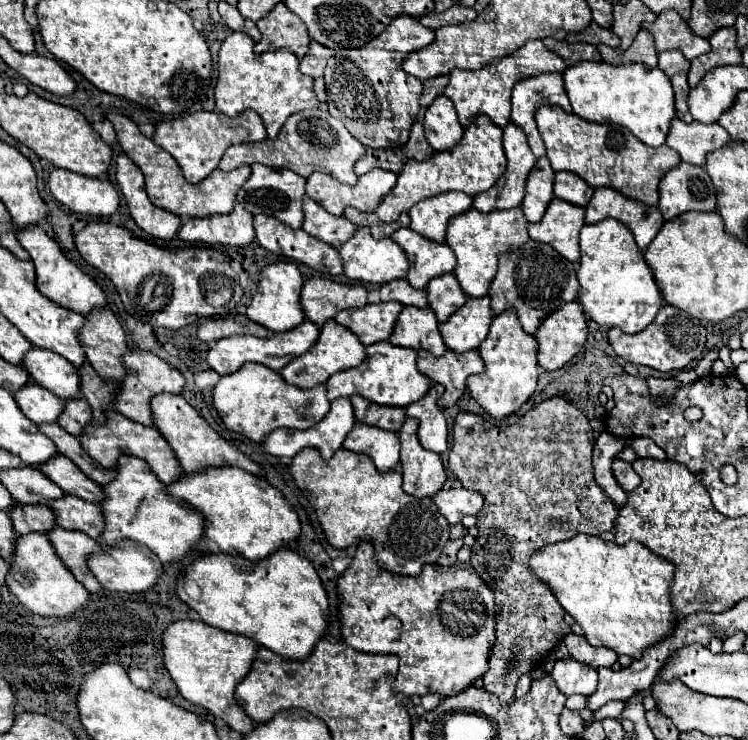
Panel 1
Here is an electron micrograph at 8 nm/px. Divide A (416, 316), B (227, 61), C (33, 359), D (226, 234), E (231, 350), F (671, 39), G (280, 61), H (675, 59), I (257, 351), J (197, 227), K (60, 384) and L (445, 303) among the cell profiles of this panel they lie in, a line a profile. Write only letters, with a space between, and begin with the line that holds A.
A
B G
C K
D J
E I
F
H
L

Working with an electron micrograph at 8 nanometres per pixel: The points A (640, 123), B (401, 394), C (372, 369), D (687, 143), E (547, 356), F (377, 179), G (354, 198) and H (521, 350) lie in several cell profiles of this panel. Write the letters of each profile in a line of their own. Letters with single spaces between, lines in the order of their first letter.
A
B C
D
E
F G
H

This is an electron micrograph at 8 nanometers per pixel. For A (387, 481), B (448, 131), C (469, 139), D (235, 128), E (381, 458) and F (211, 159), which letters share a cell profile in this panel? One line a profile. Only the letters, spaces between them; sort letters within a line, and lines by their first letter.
A
B
C
D F
E

